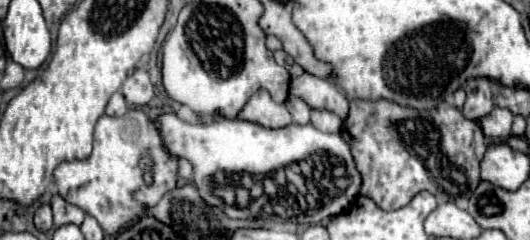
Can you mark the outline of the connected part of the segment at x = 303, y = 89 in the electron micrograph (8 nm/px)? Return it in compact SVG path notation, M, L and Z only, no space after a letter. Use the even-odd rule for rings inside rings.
M304 72L302 76L298 76L290 82L290 94L300 96L310 108L330 110L336 116L340 116L342 120L346 118L348 100L346 100L344 92L326 78L318 78L318 76Z

